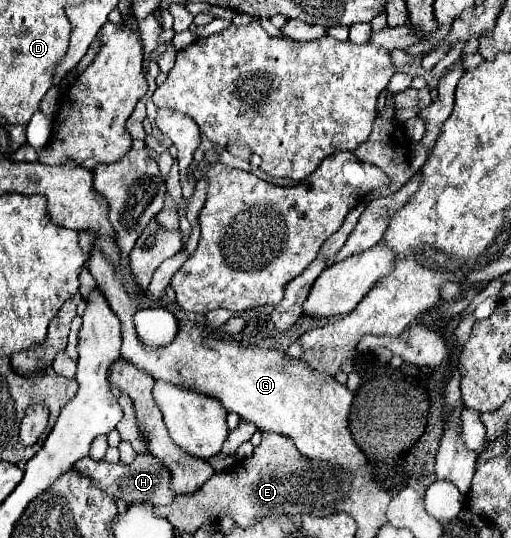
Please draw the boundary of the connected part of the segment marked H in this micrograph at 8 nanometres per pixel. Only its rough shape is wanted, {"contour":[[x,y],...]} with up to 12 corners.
{"contour":[[150,454],[132,464],[82,458],[74,470],[114,500],[172,504],[170,470]]}

